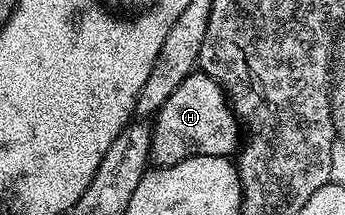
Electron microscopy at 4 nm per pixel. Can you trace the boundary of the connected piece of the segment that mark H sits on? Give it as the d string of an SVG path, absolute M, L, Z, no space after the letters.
M194 71L179 83L152 118L149 159L160 167L179 163L184 157L232 158L242 141L243 129L233 114L225 90L215 78Z

